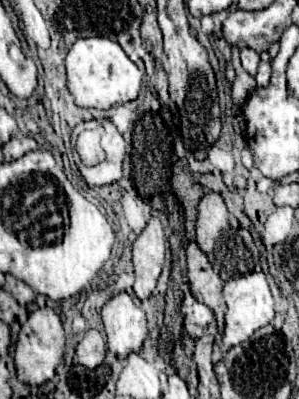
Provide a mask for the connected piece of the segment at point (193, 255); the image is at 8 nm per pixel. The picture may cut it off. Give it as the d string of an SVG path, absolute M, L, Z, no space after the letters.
M196 241L186 247L188 257L188 281L196 301L208 305L218 321L218 333L224 333L224 299L222 299L222 279L214 273L208 257L198 249Z

